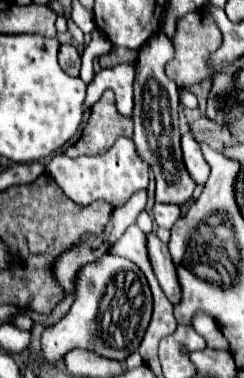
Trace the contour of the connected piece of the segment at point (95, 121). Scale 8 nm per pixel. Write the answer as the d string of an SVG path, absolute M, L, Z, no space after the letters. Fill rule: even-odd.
M105 91L101 99L91 107L91 117L87 127L83 129L81 139L67 147L65 153L71 157L89 155L89 153L105 153L117 137L131 137L133 135L133 121L121 119L115 107L113 91Z

